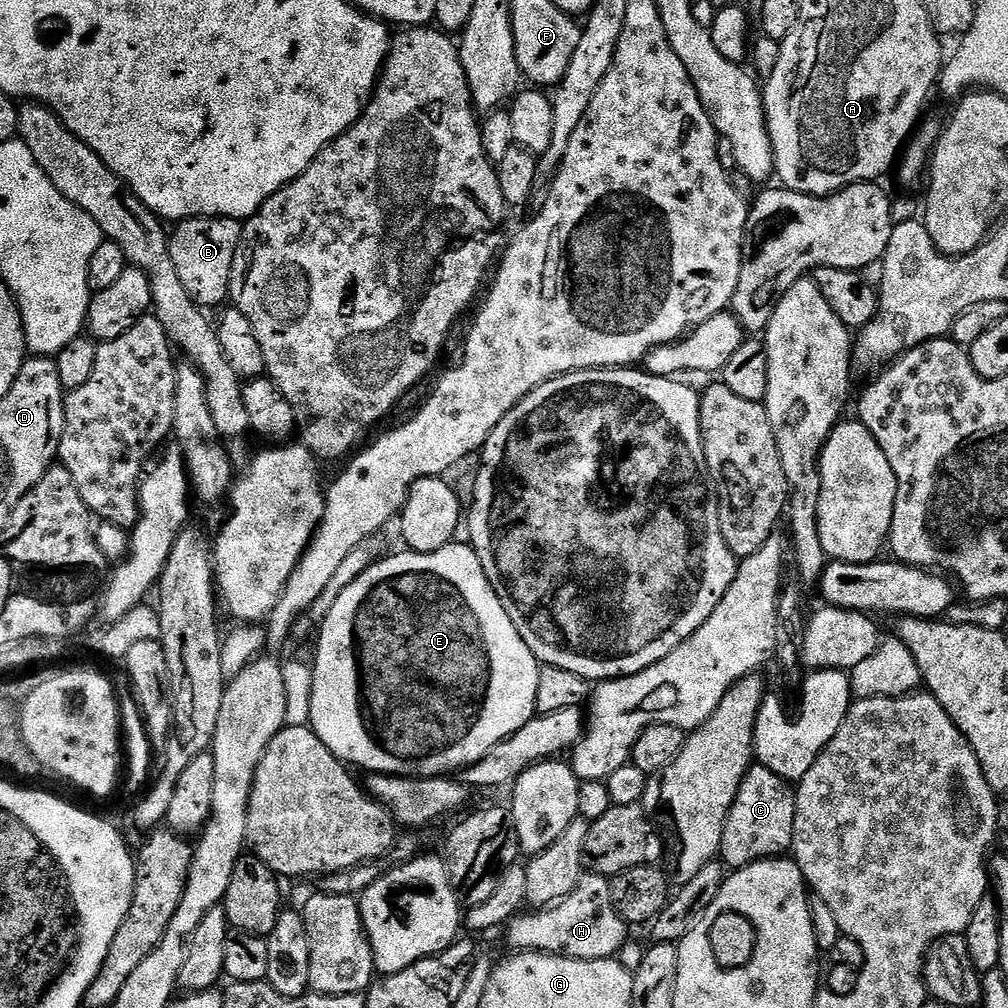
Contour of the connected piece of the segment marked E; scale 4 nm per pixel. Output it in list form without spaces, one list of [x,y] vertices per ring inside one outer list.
[[[453,542],[433,552],[413,552],[403,550],[397,556],[377,559],[365,570],[330,606],[330,610],[322,618],[324,624],[320,628],[320,641],[316,644],[316,660],[312,664],[314,674],[314,694],[312,695],[312,731],[322,738],[322,742],[337,758],[349,766],[357,764],[365,768],[368,774],[385,776],[443,776],[456,774],[468,768],[478,758],[486,758],[498,742],[502,742],[510,734],[522,730],[526,722],[537,715],[536,699],[538,698],[538,674],[542,667],[536,655],[526,646],[522,634],[510,622],[510,614],[498,602],[498,594],[494,594],[494,586],[486,574],[480,561],[480,554],[471,543]]]

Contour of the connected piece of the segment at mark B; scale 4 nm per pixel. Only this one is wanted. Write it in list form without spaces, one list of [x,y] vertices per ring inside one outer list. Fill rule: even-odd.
[[[194,216],[190,220],[179,221],[173,227],[176,229],[171,229],[168,249],[170,258],[174,258],[174,270],[178,270],[178,279],[182,286],[186,286],[186,294],[190,294],[201,309],[219,309],[229,299],[241,227],[241,221],[231,220],[229,216]]]

